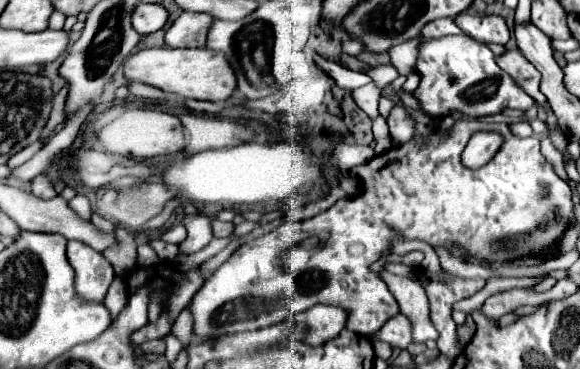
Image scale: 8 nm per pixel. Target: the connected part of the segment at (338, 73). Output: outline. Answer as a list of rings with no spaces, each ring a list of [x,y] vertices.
[[[313,54],[313,60],[317,62],[317,66],[321,66],[335,82],[337,86],[341,88],[349,88],[349,90],[355,90],[355,88],[361,88],[363,86],[363,76],[361,72],[355,72],[347,66],[341,66],[341,64],[335,64],[335,62],[329,62],[317,54]]]

